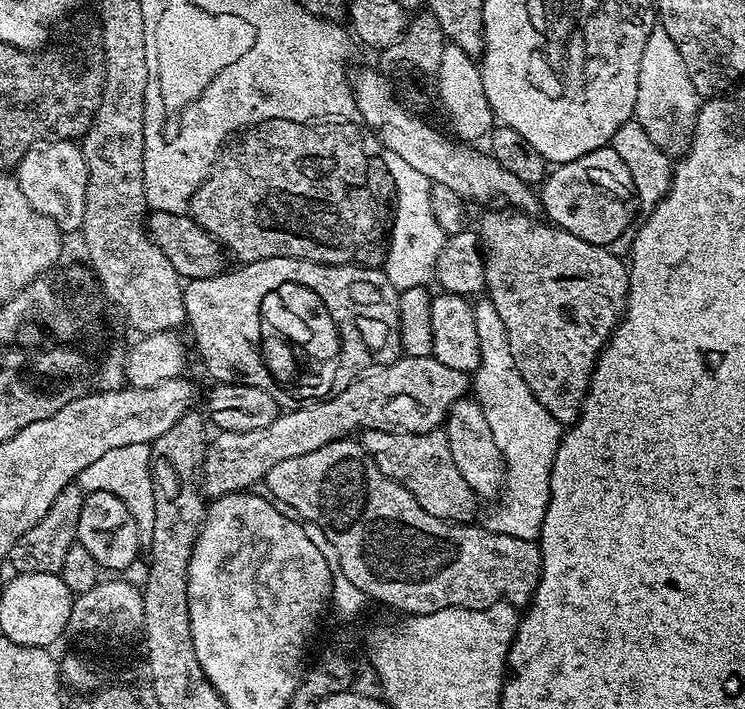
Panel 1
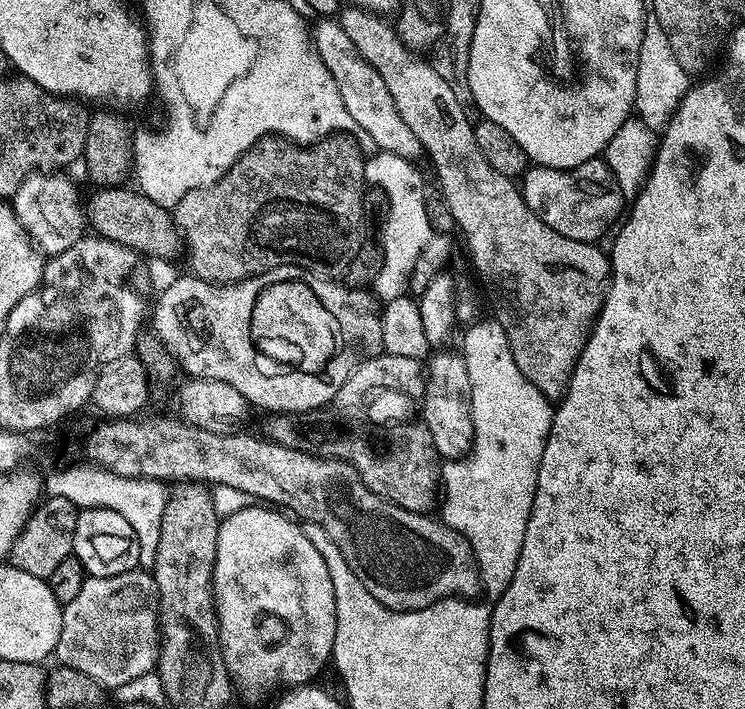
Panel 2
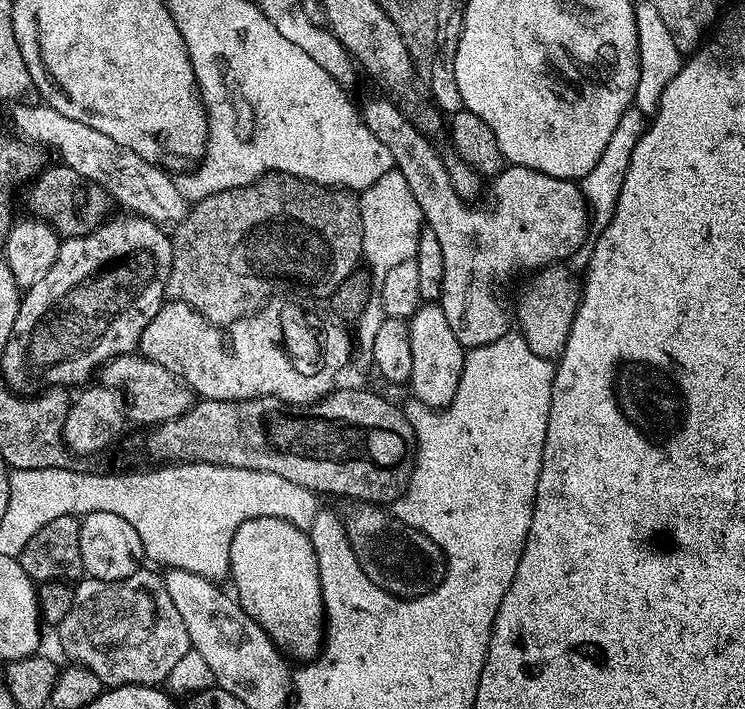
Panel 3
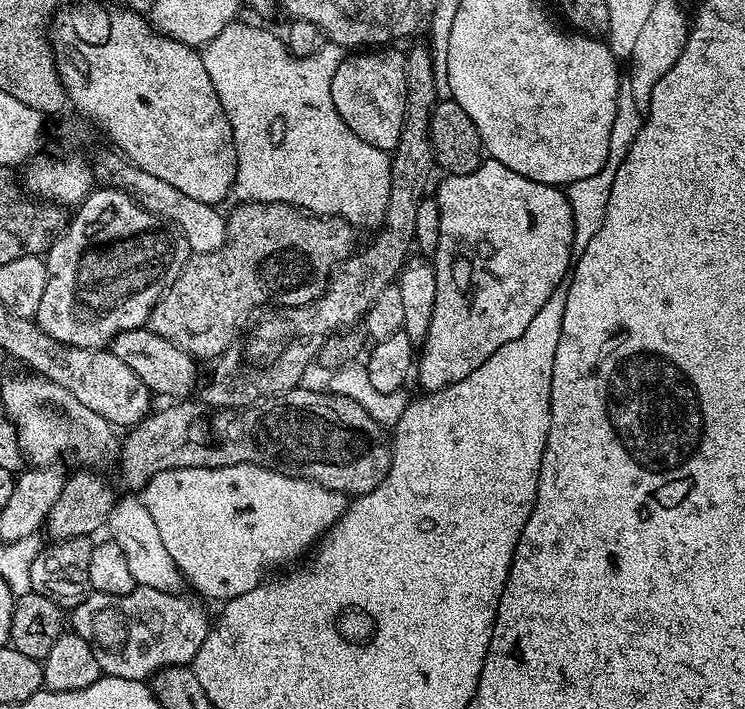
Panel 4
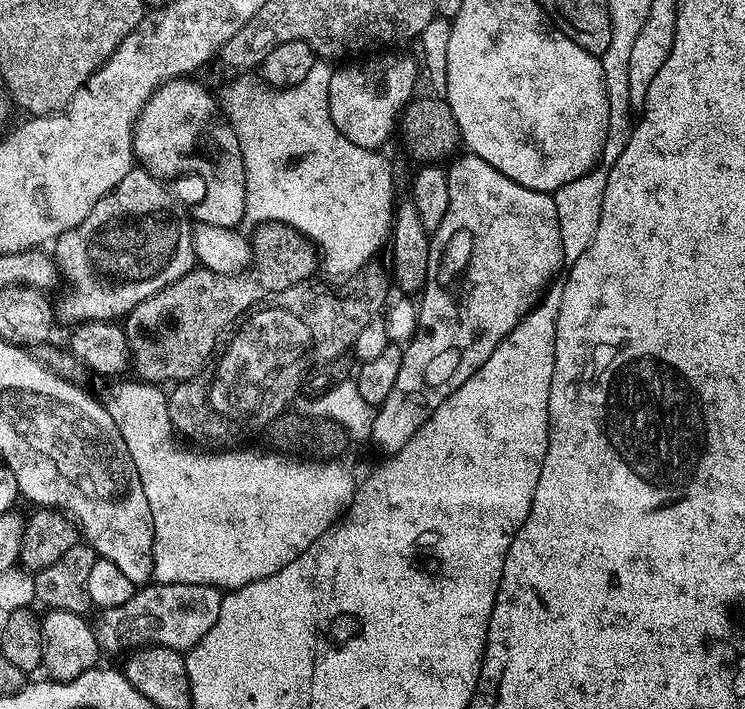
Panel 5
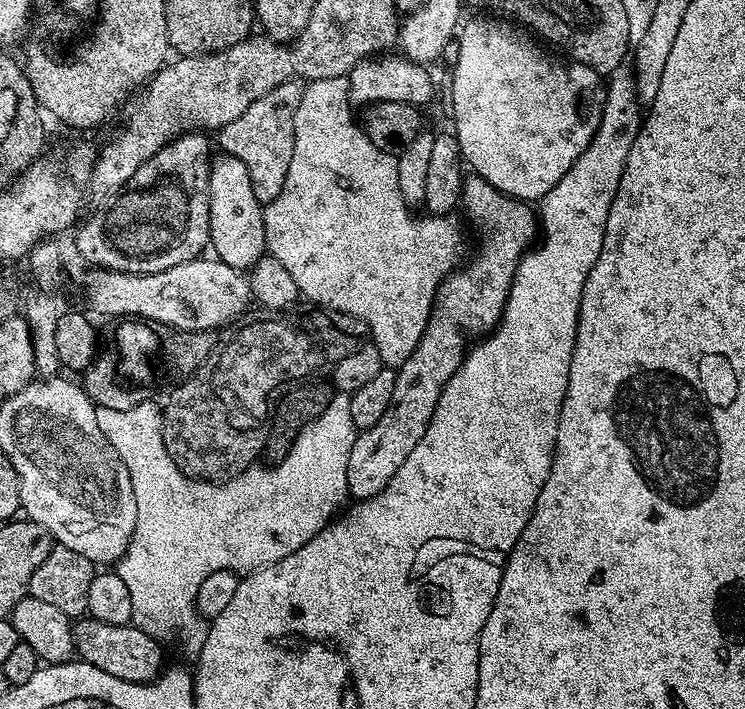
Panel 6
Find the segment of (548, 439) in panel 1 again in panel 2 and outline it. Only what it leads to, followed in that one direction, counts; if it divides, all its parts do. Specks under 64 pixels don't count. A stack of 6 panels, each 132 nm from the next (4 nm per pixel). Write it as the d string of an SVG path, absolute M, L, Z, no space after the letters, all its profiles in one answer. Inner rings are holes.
M492 318L482 320L467 325L465 332L468 333L464 336L464 348L462 347L466 370L470 374L470 406L472 407L473 426L472 445L470 451L463 458L445 459L442 467L439 469L438 480L442 485L444 501L440 504L438 516L446 526L450 526L454 531L466 538L466 542L472 547L472 552L476 556L476 566L480 569L483 591L488 591L490 594L489 597L495 598L502 595L510 582L510 578L514 578L514 566L518 566L518 558L522 554L522 538L526 538L526 522L530 522L530 510L534 506L534 494L538 486L538 466L542 462L542 450L546 450L546 438L550 434L554 408L548 397L543 396L538 390L538 386L534 386L534 382L530 382L526 378L526 374L522 374L522 370L518 370L518 362L514 362L514 354L510 350L510 342L507 341L506 332L502 326Z

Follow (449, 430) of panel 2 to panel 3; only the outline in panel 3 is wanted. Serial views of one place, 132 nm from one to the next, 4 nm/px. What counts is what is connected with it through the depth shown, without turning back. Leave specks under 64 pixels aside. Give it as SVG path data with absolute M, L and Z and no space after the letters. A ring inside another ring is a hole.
M424 302L408 320L410 330L410 378L407 387L412 388L411 395L421 400L427 408L444 408L452 402L462 378L466 349L454 338L454 330L450 330L450 322L446 322L446 314L439 303Z

